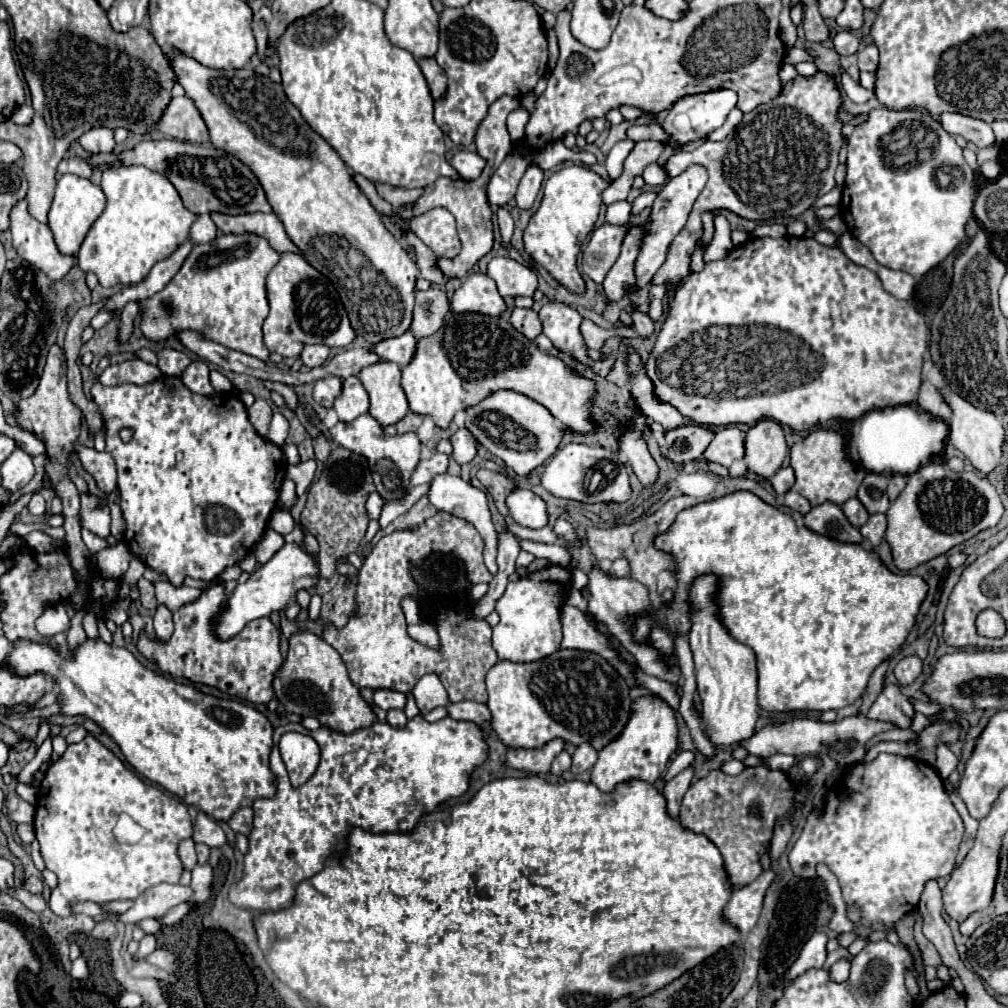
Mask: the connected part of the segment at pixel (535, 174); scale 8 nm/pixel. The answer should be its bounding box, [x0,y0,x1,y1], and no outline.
[515,162,543,210]

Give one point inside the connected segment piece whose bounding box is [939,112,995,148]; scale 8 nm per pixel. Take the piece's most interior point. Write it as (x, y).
(977, 132)

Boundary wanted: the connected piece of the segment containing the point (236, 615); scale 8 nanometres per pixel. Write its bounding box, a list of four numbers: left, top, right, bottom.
[217,544,319,640]

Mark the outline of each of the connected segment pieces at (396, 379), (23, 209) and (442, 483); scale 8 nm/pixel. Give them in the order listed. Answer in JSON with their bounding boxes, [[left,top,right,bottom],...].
[[359,364,409,426],[9,198,73,280],[429,474,497,576]]

